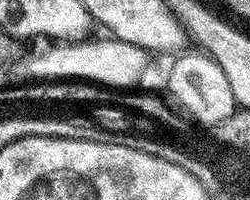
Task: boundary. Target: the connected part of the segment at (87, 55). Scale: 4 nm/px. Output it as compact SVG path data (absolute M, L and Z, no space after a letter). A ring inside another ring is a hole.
M105 37L105 42L85 40L75 44L52 44L41 58L29 64L28 70L36 80L73 80L83 79L102 86L132 88L136 81L148 70L149 51L134 44L117 42L115 38Z

